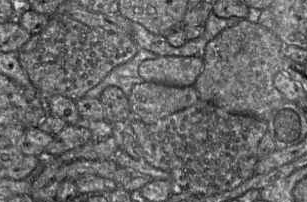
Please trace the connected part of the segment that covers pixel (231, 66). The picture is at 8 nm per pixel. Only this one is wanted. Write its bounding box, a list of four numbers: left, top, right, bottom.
[193,20,289,121]

